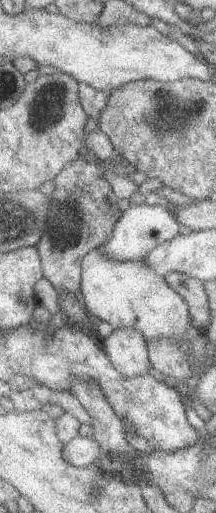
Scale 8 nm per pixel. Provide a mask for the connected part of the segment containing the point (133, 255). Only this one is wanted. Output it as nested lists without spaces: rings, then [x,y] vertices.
[[[137,204],[129,207],[124,216],[117,222],[113,236],[99,250],[117,260],[117,262],[143,261],[143,258],[153,251],[153,248],[177,238],[181,235],[181,222],[174,212],[166,206]]]

